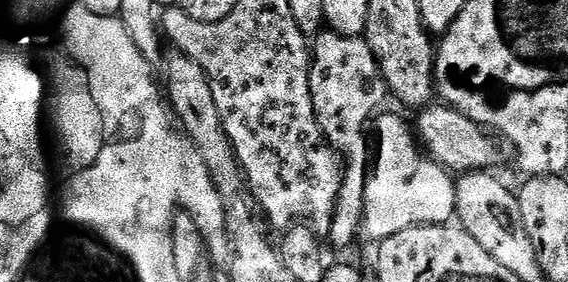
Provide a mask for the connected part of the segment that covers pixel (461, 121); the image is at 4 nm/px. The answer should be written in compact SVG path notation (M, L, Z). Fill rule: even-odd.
M429 105L423 108L417 114L420 116L417 117L416 123L414 119L414 130L423 150L449 173L487 172L492 169L500 159L501 144L481 124L470 121L470 117L466 117L458 109L447 105L436 106Z

